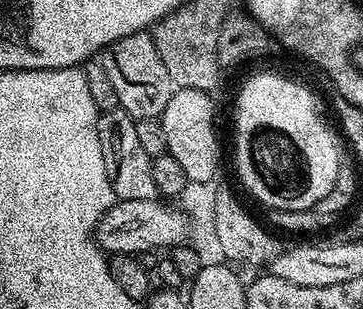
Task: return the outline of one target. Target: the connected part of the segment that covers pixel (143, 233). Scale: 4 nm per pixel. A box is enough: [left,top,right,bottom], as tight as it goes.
[94,197,191,256]

